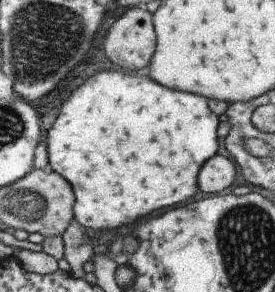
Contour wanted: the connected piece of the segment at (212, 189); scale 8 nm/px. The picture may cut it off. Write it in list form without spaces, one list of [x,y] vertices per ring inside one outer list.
[[[215,154],[211,156],[205,163],[202,163],[197,174],[198,190],[206,192],[206,194],[218,194],[222,190],[226,190],[236,178],[236,168],[232,160]]]

